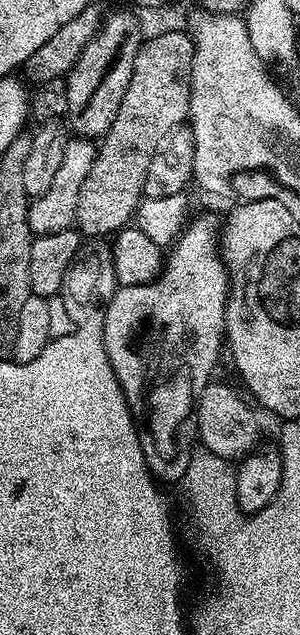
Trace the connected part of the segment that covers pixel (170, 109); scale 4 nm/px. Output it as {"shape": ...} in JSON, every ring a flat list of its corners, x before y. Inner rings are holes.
{"shape":[[173,29,170,33,161,33,158,37,151,38,150,41,149,38,142,40,139,55,135,55,135,71,131,75,131,83,127,83,127,95,123,95,123,103,115,115,115,123,111,123,100,142,91,172,87,174,87,179,83,179,83,191,79,191,75,225,86,238,108,238,134,220,137,207,143,200,151,159,155,159,161,146,186,124,191,103,192,70,193,39,188,32,180,33,179,30]]}

